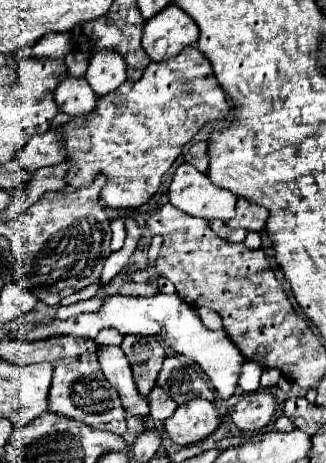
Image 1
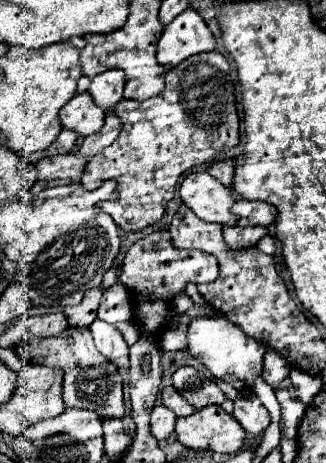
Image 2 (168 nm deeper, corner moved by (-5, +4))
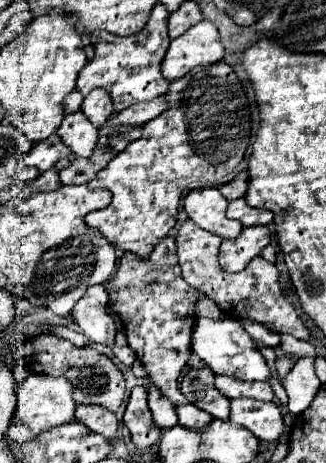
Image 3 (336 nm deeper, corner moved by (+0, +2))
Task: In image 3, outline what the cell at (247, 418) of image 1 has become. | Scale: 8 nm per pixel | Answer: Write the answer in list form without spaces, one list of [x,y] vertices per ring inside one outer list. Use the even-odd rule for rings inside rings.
[[[235,398],[231,400],[229,420],[247,428],[263,442],[279,442],[287,434],[281,410],[275,402]]]

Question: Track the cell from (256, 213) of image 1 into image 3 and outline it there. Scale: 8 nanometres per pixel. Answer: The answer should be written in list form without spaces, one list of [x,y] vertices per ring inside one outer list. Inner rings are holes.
[[[243,198],[229,202],[227,216],[239,220],[243,226],[259,226],[259,224],[269,224],[273,220],[273,212],[253,208]]]

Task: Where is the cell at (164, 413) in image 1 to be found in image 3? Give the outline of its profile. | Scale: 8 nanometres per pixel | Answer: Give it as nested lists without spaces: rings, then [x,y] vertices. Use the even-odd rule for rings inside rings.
[[[173,236],[161,238],[155,246],[155,252],[151,252],[149,260],[139,260],[139,256],[131,256],[131,252],[125,252],[119,260],[117,272],[105,284],[105,288],[109,292],[113,312],[117,312],[123,322],[131,350],[137,354],[143,368],[147,370],[147,376],[163,392],[163,396],[175,402],[179,424],[197,430],[209,424],[213,418],[207,412],[199,410],[191,402],[185,402],[177,388],[169,386],[177,384],[179,372],[187,364],[191,352],[191,328],[195,324],[193,306],[195,300],[203,296],[199,290],[191,288],[183,280],[181,268],[177,264]]]

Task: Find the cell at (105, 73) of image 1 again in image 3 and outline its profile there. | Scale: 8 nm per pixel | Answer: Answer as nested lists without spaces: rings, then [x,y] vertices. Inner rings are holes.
[[[101,88],[91,90],[85,98],[83,98],[83,106],[81,106],[83,114],[97,126],[101,128],[105,124],[105,120],[113,114],[113,104],[111,104],[111,96],[107,96],[107,92],[103,92]]]

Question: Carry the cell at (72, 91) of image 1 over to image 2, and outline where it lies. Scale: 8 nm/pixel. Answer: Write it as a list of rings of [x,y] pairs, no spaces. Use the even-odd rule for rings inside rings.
[[[88,92],[76,94],[76,98],[72,98],[72,102],[60,110],[60,122],[62,128],[86,138],[104,126],[104,110],[92,102],[92,96]]]

